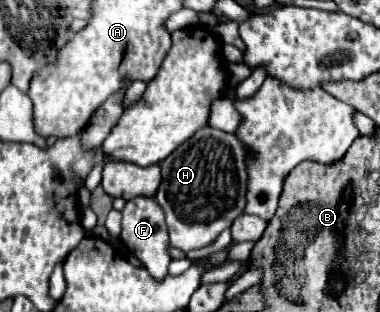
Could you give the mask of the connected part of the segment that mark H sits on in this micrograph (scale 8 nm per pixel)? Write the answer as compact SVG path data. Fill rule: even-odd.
M202 127L192 139L186 139L174 155L168 155L162 165L162 183L156 199L166 213L170 245L188 253L192 249L206 247L224 229L228 229L246 205L246 149L236 135Z

